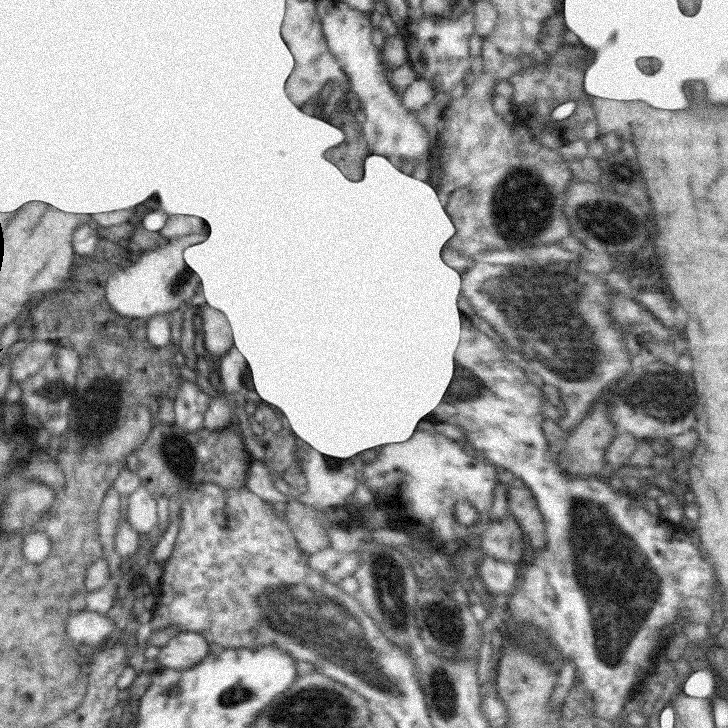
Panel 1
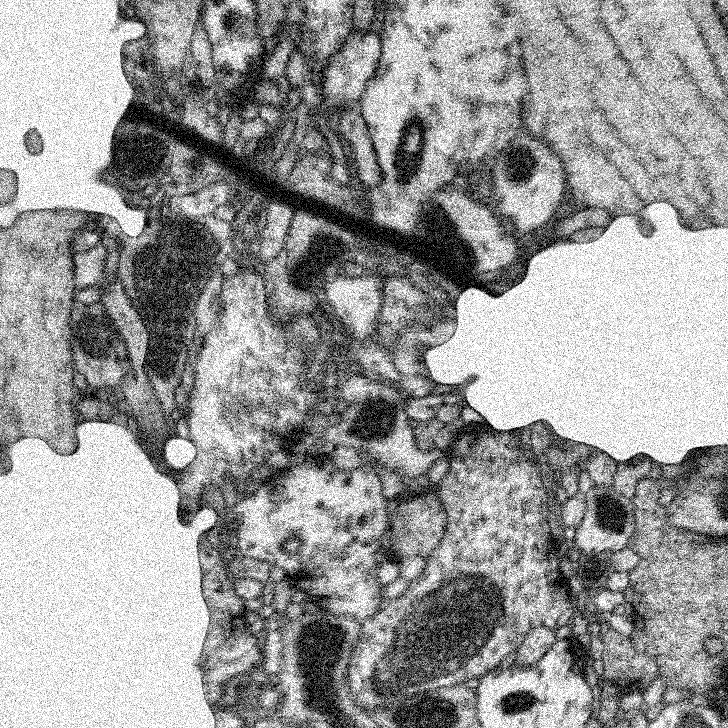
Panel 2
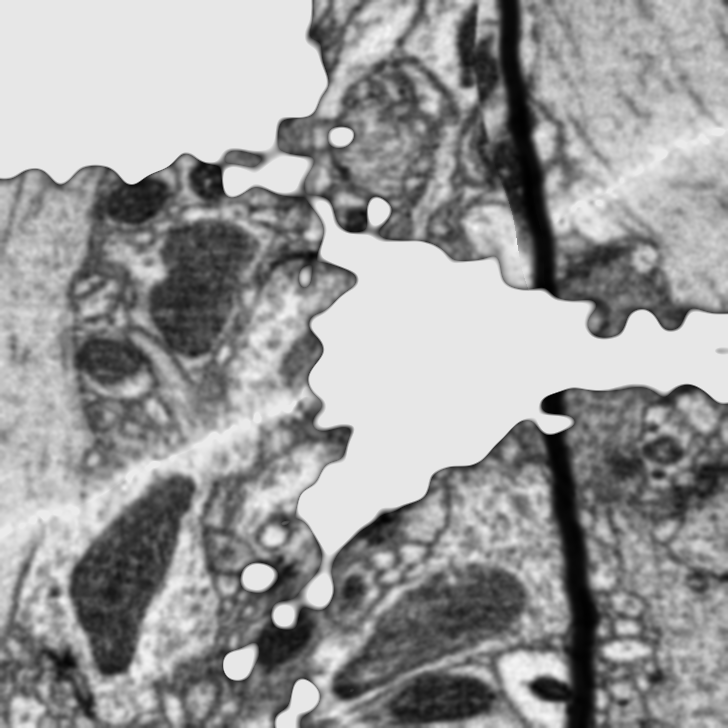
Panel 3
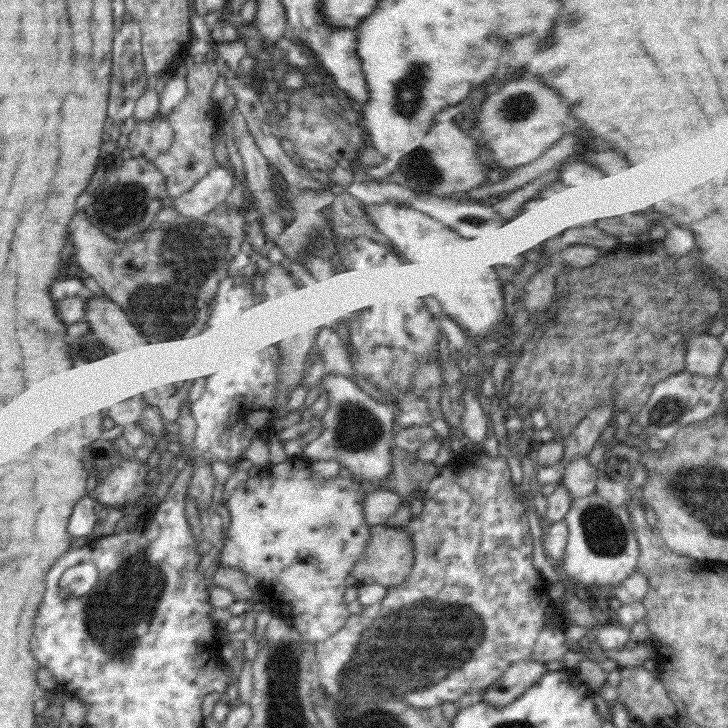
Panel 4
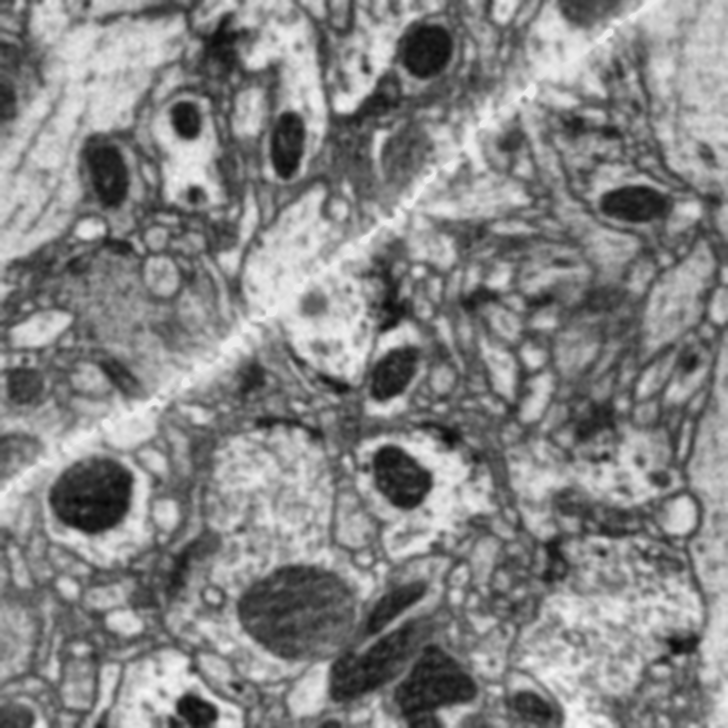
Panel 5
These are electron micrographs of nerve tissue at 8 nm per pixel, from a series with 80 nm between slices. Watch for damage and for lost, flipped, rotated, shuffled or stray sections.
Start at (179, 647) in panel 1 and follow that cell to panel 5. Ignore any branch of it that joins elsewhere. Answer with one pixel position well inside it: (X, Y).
(217, 670)

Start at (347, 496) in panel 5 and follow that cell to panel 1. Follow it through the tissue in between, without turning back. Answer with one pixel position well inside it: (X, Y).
(307, 524)

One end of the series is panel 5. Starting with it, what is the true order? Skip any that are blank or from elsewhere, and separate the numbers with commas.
5, 4, 2, 3, 1

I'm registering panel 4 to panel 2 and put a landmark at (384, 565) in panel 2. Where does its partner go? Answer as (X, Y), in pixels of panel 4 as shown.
(349, 588)

